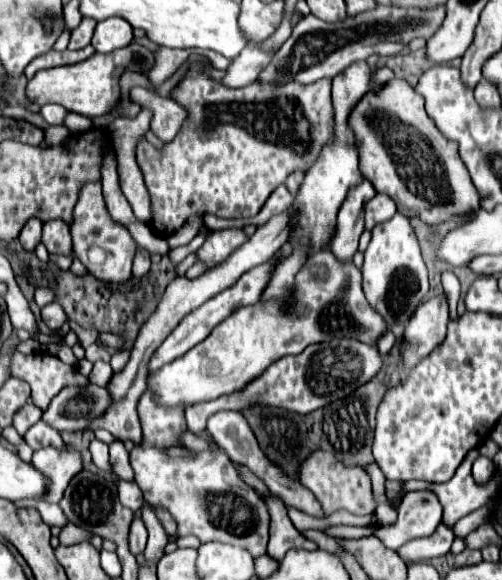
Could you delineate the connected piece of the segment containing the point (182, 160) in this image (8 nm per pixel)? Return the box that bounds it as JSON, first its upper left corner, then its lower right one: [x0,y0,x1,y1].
[137,66,331,236]

